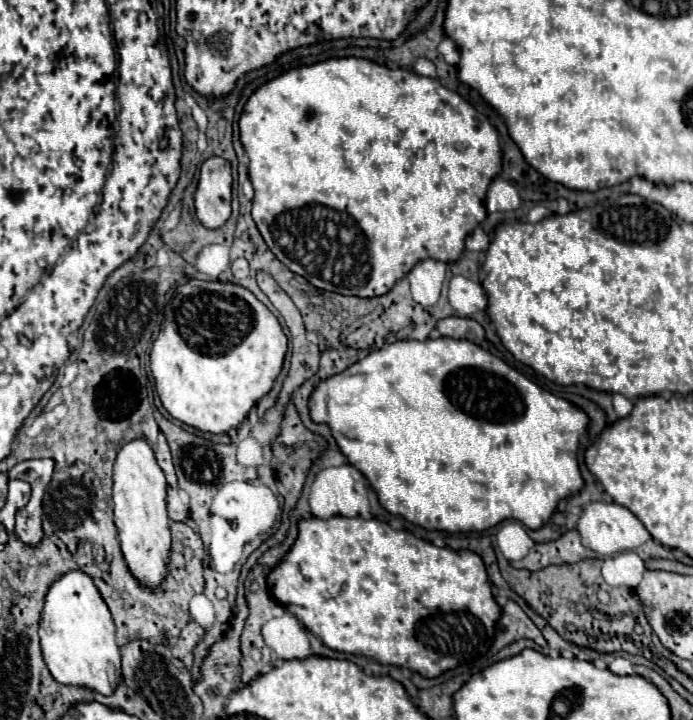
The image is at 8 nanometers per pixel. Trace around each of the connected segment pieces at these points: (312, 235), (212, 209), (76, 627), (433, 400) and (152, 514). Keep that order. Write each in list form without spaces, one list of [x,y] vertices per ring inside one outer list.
[[[343,56],[315,62],[311,66],[289,68],[273,80],[261,84],[247,100],[243,114],[239,116],[239,136],[249,156],[249,180],[255,188],[251,216],[267,242],[269,250],[295,274],[307,278],[315,288],[329,290],[345,296],[381,296],[391,290],[391,286],[403,278],[415,262],[423,258],[435,258],[441,262],[455,262],[463,254],[465,238],[479,226],[485,216],[485,194],[491,180],[501,170],[501,148],[497,130],[489,120],[477,112],[467,100],[457,92],[447,90],[435,78],[417,76],[407,68],[391,70],[387,66],[375,64],[365,58]]]
[[[203,162],[193,194],[195,214],[205,228],[219,228],[231,216],[231,164]]]
[[[69,570],[49,586],[39,620],[39,638],[45,664],[57,682],[87,686],[101,694],[115,690],[121,650],[117,646],[111,612],[89,574]]]
[[[429,338],[429,340],[397,340],[393,344],[383,346],[381,350],[375,350],[367,354],[363,360],[355,362],[347,370],[329,376],[321,380],[311,396],[309,396],[309,416],[317,424],[327,424],[337,448],[341,454],[349,460],[351,466],[355,466],[373,490],[377,492],[379,504],[391,512],[399,514],[405,520],[423,526],[427,530],[445,530],[445,532],[479,532],[479,530],[489,530],[501,520],[519,520],[525,526],[533,528],[543,526],[547,522],[547,514],[555,510],[557,502],[567,498],[567,494],[575,494],[583,488],[583,478],[577,466],[577,448],[579,448],[579,436],[587,430],[589,418],[583,410],[573,406],[571,402],[553,396],[551,392],[545,392],[531,380],[527,380],[523,374],[507,366],[503,360],[495,358],[491,352],[483,350],[481,346],[467,342],[467,340],[453,340],[453,338]]]
[[[133,438],[123,444],[113,464],[113,504],[119,542],[129,570],[145,586],[157,586],[167,574],[171,532],[165,506],[165,476],[157,464],[151,444],[145,438]]]

